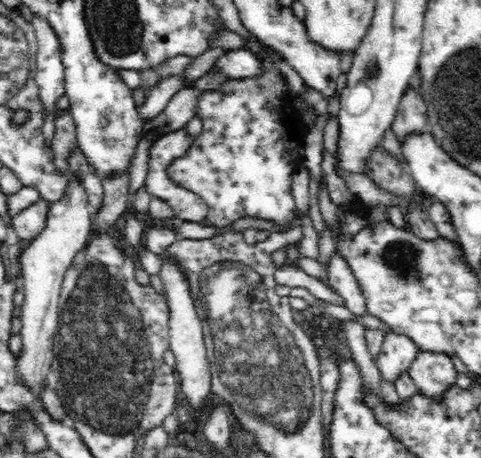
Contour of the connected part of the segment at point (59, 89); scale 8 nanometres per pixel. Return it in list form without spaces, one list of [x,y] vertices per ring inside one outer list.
[[[34,16],[31,21],[37,38],[36,83],[44,113],[58,114],[55,103],[65,94],[65,71],[62,63],[62,43],[53,25],[46,19]]]

